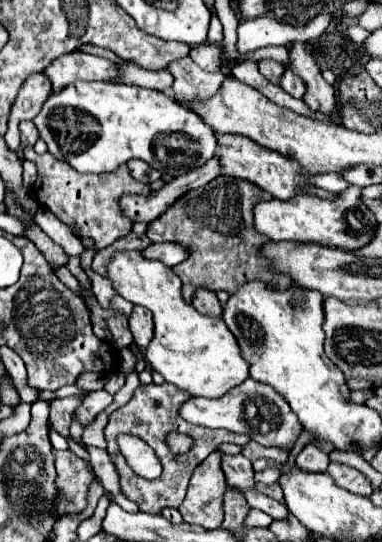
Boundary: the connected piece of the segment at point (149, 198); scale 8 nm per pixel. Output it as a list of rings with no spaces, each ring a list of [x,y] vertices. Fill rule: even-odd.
[[[216,157],[216,159],[210,159],[200,169],[194,169],[182,177],[166,181],[158,191],[152,191],[146,197],[142,197],[142,195],[122,197],[122,213],[126,213],[126,217],[130,217],[134,223],[154,221],[180,195],[184,195],[190,189],[198,189],[198,187],[206,185],[208,181],[212,181],[218,175],[222,175],[222,167],[218,165],[218,157]]]

